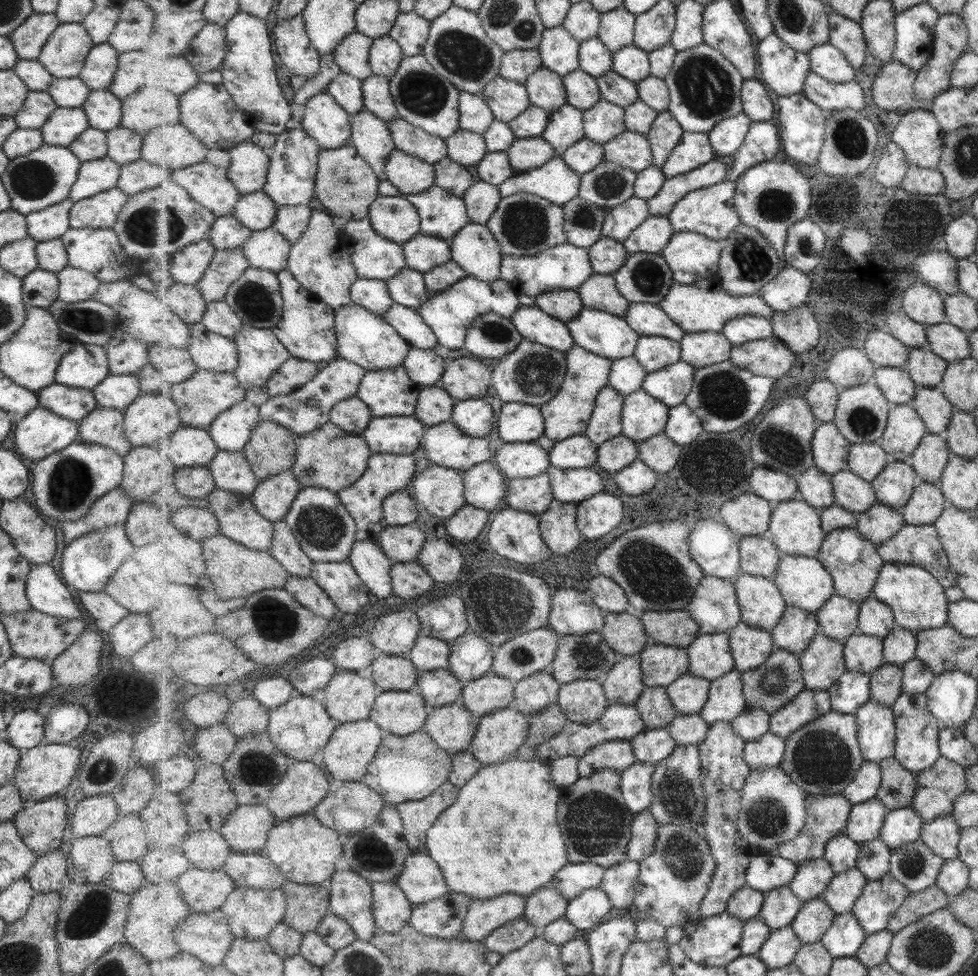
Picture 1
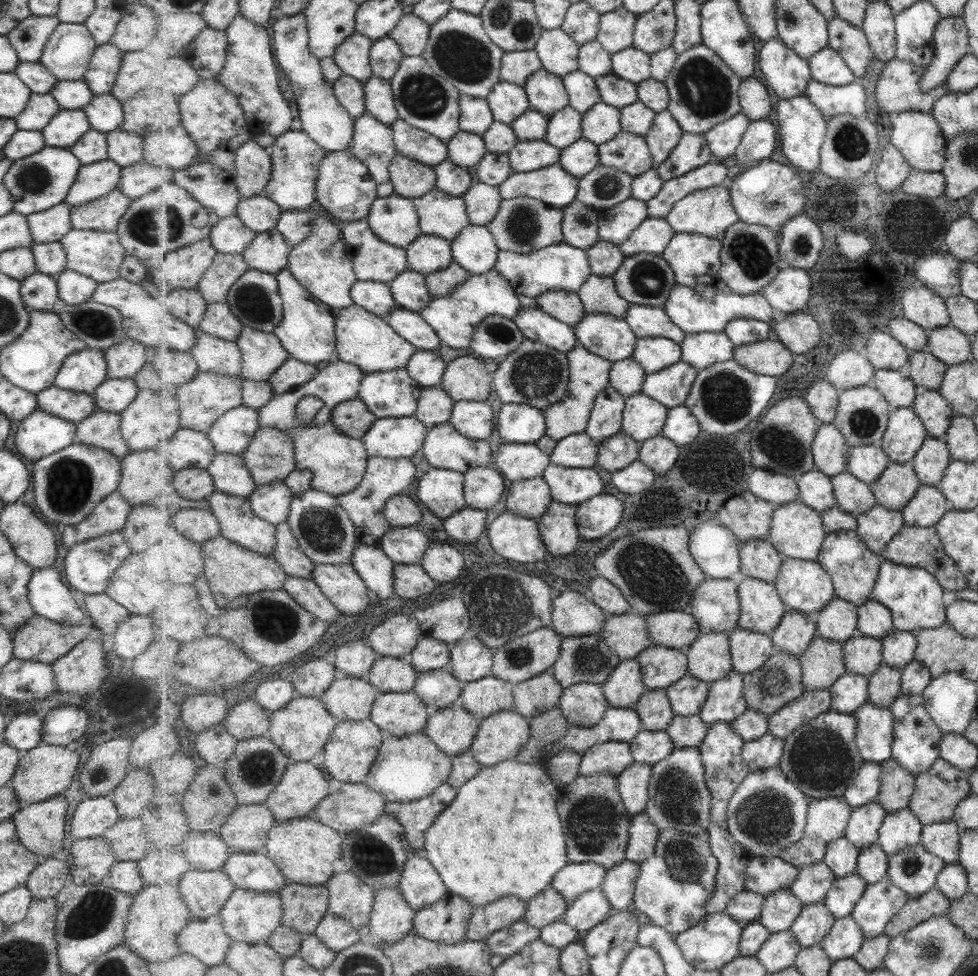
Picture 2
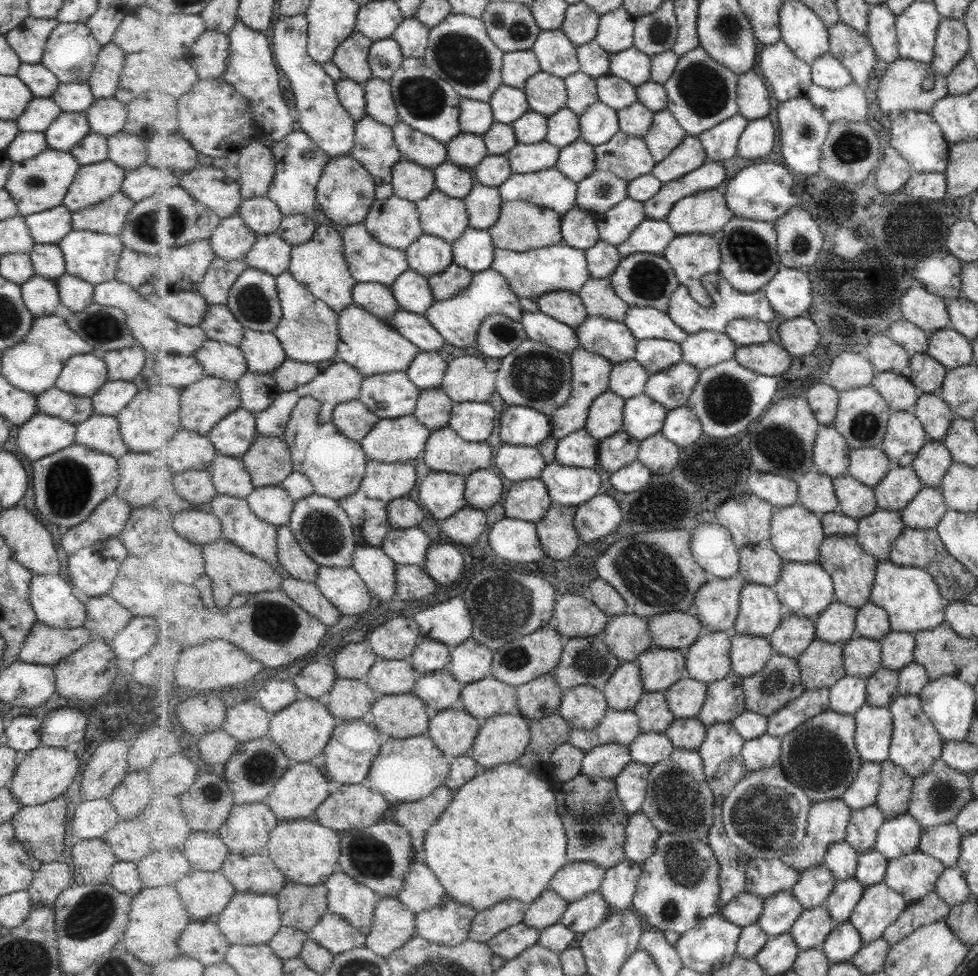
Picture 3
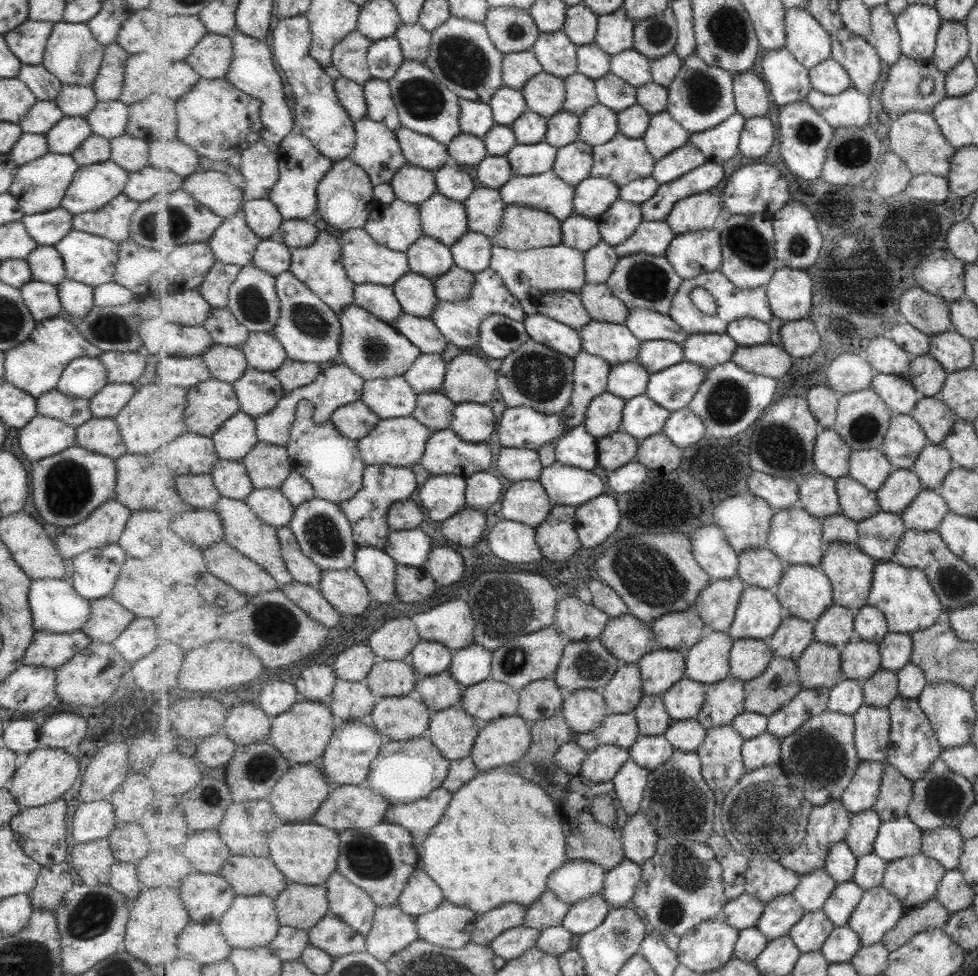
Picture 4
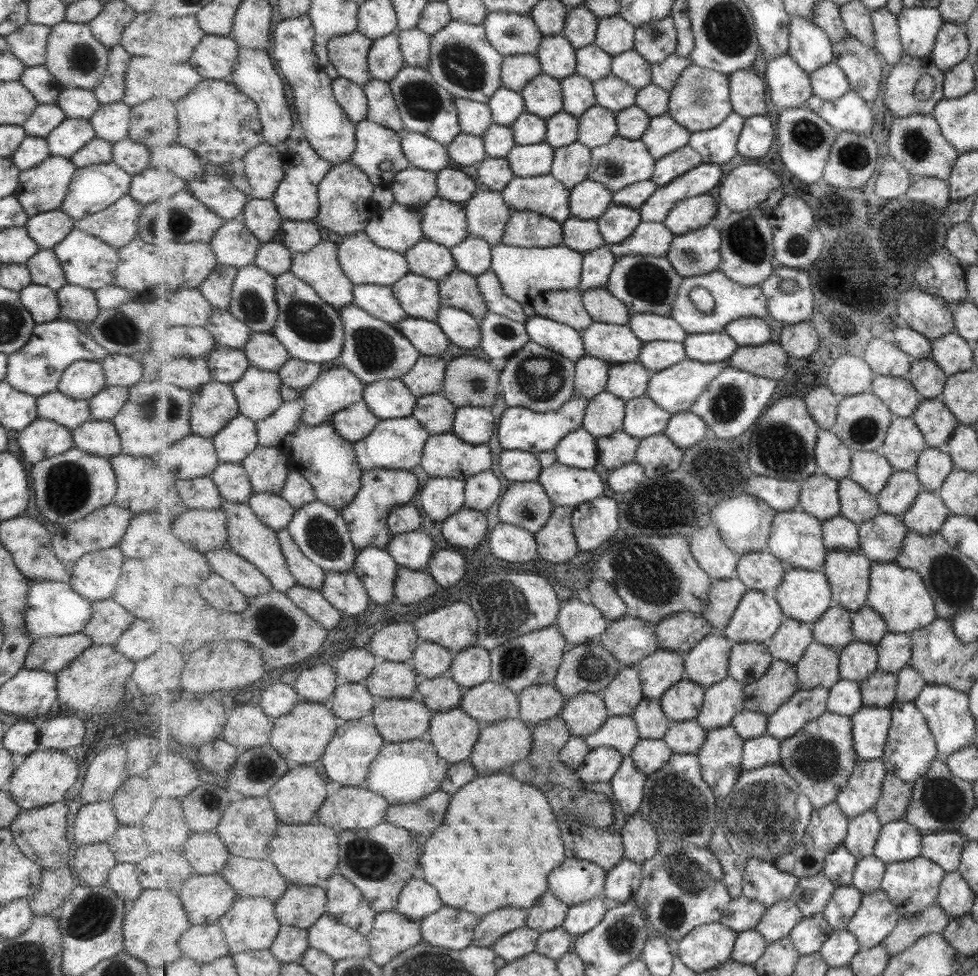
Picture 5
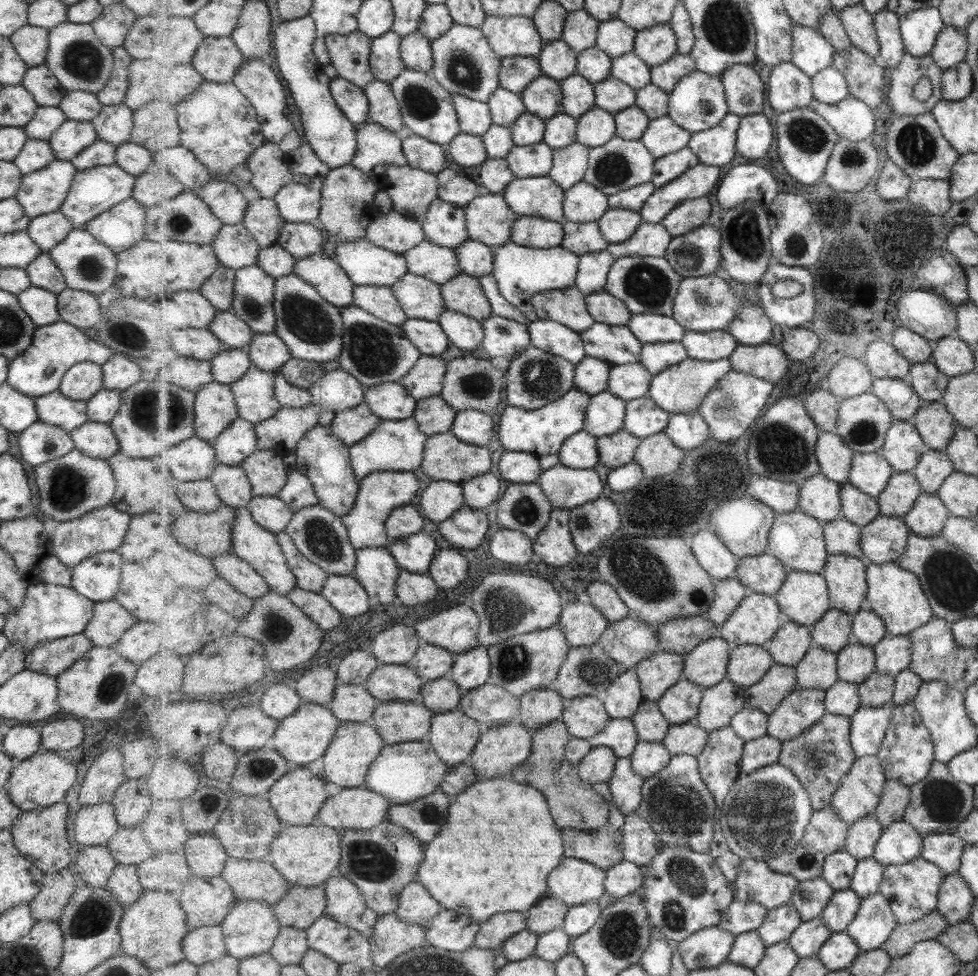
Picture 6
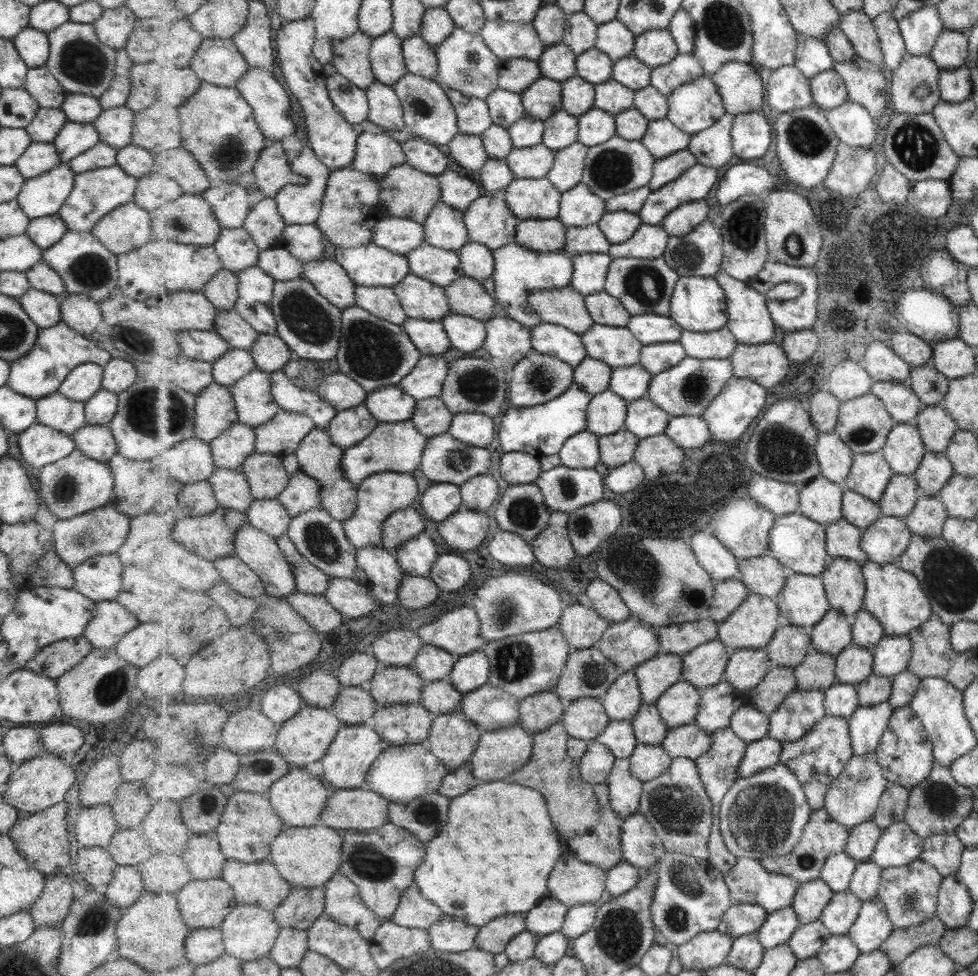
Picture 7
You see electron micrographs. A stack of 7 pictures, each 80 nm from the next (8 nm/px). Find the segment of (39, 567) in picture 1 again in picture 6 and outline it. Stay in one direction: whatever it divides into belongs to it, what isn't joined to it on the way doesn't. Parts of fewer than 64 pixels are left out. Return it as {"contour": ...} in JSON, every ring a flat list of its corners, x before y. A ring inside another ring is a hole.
{"contour":[[55,584,27,585,21,604,12,615,5,617,1,632,8,642,18,644,23,654,45,640,60,639,83,632,91,620,94,602,77,594,71,587]]}

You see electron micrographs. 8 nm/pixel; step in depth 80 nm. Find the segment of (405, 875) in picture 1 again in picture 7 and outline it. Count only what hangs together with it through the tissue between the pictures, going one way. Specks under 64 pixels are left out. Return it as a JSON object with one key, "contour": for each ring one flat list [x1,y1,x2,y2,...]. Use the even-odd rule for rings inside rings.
{"contour":[[413,883,401,897,400,906,392,916,392,920,407,928,428,930,433,924,440,922,444,915,443,909,425,898,419,885]]}

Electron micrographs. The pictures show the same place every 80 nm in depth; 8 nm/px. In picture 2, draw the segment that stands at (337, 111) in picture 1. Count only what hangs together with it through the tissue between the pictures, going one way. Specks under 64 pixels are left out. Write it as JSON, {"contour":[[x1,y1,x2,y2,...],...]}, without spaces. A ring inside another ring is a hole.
{"contour":[[304,12,284,16,281,20,275,20,272,30,278,63,281,64,285,75,301,89,297,98,301,130,328,152,347,150,353,145,356,119,340,103,334,88,325,80,321,59,311,52,308,17]]}

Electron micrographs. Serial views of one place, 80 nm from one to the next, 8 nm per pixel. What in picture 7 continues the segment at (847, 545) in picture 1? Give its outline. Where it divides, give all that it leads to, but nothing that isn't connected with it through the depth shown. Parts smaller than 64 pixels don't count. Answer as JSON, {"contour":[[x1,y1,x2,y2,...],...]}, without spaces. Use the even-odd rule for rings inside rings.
{"contour":[[834,557,821,576,831,608,843,614,856,614,864,608,866,580,862,564,848,558]]}

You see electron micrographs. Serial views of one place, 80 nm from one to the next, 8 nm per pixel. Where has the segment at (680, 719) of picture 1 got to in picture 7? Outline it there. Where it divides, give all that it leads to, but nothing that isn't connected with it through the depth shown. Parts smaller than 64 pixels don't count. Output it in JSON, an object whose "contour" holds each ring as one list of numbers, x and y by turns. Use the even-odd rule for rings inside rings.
{"contour":[[694,722,683,727,670,728,662,746,672,759,687,757,696,761,707,755,712,743,712,734]]}

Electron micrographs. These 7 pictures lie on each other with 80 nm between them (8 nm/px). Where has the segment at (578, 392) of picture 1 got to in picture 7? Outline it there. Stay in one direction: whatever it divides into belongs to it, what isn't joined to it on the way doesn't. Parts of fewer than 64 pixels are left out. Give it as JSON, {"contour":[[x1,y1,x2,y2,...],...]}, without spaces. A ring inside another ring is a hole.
{"contour":[[587,355,584,362,576,368,575,383,586,392,596,395,609,389,612,374,612,366]]}

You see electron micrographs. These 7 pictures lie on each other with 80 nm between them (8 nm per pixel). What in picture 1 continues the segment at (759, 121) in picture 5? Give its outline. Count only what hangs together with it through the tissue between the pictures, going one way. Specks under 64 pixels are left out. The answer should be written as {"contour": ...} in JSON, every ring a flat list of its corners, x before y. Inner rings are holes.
{"contour":[[752,121,745,142,734,154,730,180,736,181,755,164,773,160,779,150,782,150,782,138,779,136,777,126,771,122]]}

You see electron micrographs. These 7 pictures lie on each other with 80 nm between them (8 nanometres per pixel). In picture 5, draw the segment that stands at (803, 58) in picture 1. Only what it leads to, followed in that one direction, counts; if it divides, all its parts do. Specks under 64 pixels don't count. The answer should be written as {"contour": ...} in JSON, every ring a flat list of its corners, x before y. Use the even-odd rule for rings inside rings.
{"contour":[[790,54,768,62,765,74,777,109,805,106,814,95,812,76]]}

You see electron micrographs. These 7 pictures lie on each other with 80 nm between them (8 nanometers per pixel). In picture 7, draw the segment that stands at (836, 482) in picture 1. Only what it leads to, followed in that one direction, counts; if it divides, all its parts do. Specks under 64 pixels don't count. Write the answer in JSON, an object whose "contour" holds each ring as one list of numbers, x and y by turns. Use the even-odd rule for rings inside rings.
{"contour":[[845,489,844,491,844,518,851,524,866,530,883,516,879,502,863,496,859,492]]}

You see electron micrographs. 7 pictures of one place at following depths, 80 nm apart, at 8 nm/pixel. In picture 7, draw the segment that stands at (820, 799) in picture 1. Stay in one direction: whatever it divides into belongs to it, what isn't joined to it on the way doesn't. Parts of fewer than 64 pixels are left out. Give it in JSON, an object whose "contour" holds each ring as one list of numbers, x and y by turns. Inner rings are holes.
{"contour":[[823,807,812,812,804,830,804,835,790,854,775,858,765,858,762,864,769,872,783,873,796,878,801,883,821,879,824,864,829,856,845,853,851,830,832,819,829,811]]}

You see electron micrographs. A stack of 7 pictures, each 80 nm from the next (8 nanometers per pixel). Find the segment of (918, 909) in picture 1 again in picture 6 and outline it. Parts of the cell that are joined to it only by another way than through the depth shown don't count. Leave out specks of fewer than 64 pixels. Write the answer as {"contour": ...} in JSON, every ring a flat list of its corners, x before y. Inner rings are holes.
{"contour":[[935,910,917,922,898,924,882,948,892,958,904,957,913,950,917,943,937,939,949,925,948,920,938,910]]}

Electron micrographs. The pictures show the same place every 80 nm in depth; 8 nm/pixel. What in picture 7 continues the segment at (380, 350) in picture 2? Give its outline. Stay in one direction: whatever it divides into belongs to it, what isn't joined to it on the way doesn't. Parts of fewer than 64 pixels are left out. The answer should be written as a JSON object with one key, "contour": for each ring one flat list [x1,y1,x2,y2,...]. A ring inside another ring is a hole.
{"contour":[[359,306,344,309,342,320,340,351,336,356,338,371,353,377,368,392,389,385,400,385,420,362,423,353,403,326]]}

